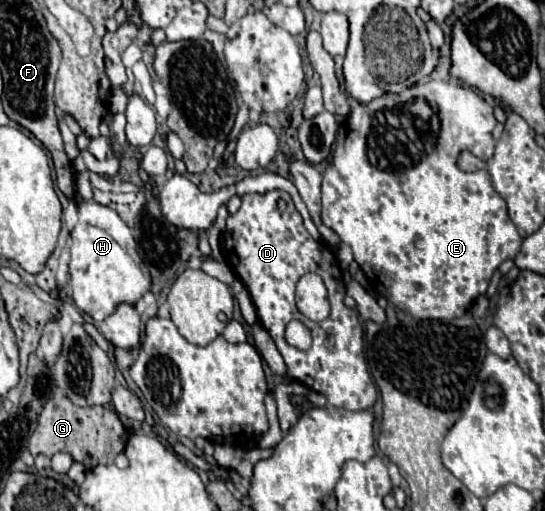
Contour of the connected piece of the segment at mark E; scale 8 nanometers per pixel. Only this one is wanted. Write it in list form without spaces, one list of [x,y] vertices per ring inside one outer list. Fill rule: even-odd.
[[[428,81],[428,87],[412,87],[406,89],[404,93],[386,93],[384,97],[372,101],[372,105],[362,107],[362,115],[358,119],[358,125],[350,127],[350,121],[340,125],[334,151],[332,151],[332,165],[324,171],[322,175],[322,223],[330,227],[332,231],[338,233],[338,237],[348,243],[354,251],[354,261],[360,265],[364,271],[368,283],[374,287],[374,291],[382,297],[386,297],[390,303],[394,303],[398,309],[408,311],[416,319],[456,319],[462,317],[474,303],[478,295],[484,295],[488,289],[488,283],[498,269],[498,265],[506,259],[514,259],[516,253],[520,251],[522,237],[518,235],[514,223],[508,217],[508,207],[506,201],[496,193],[492,179],[486,169],[474,171],[474,173],[464,173],[456,165],[456,157],[462,151],[470,151],[482,161],[488,161],[494,155],[494,137],[492,129],[496,127],[496,119],[492,115],[492,105],[488,105],[472,87],[464,87],[454,81]]]

